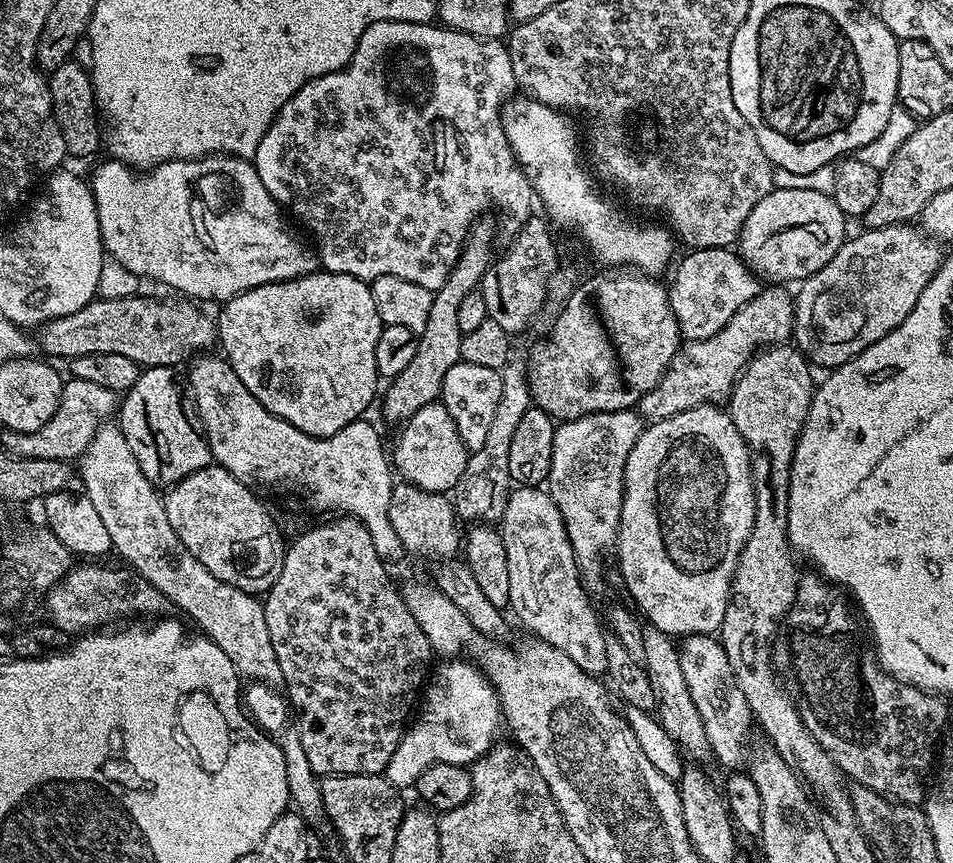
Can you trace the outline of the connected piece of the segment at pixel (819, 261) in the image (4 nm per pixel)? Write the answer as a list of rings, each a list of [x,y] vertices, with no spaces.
[[[773,187],[772,191],[766,194],[766,198],[762,198],[762,202],[758,202],[754,210],[750,210],[750,218],[746,218],[740,231],[738,254],[757,276],[768,282],[803,282],[818,270],[822,270],[822,266],[826,266],[826,262],[830,262],[830,258],[838,254],[846,239],[846,217],[842,210],[838,210],[831,195],[827,191],[819,192],[818,188]]]

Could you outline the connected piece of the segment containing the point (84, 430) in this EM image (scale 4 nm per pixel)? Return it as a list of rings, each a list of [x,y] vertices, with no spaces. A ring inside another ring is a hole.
[[[75,378],[64,381],[64,389],[58,402],[58,410],[54,410],[54,418],[46,422],[44,426],[33,432],[9,432],[3,433],[2,447],[11,452],[13,456],[22,458],[46,458],[47,460],[75,461],[90,446],[94,434],[100,429],[101,424],[111,421],[118,412],[118,393],[114,390],[106,390],[106,386],[97,386],[94,382],[82,382]]]

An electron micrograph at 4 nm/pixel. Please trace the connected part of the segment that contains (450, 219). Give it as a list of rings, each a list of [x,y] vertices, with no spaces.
[[[374,22],[362,34],[352,55],[352,63],[346,65],[341,72],[322,74],[306,82],[285,102],[266,134],[262,134],[262,142],[258,142],[254,157],[256,173],[258,178],[262,178],[262,186],[266,186],[281,209],[289,213],[292,211],[308,227],[307,235],[316,249],[323,271],[350,274],[369,282],[383,276],[406,278],[406,282],[418,282],[418,286],[426,286],[426,290],[434,293],[440,289],[442,282],[446,282],[450,270],[458,262],[472,225],[492,210],[488,208],[501,208],[516,226],[525,224],[528,217],[533,215],[532,183],[516,160],[516,154],[506,136],[502,115],[506,101],[517,88],[514,70],[510,66],[508,45],[503,39],[479,40],[476,36],[462,34],[436,22]]]

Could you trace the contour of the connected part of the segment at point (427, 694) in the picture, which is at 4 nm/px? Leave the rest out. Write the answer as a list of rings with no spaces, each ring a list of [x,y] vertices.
[[[444,658],[439,663],[423,689],[414,719],[398,742],[398,750],[394,750],[382,773],[401,790],[411,789],[417,778],[435,764],[475,764],[497,743],[500,728],[502,732],[500,700],[487,676],[468,658]]]

